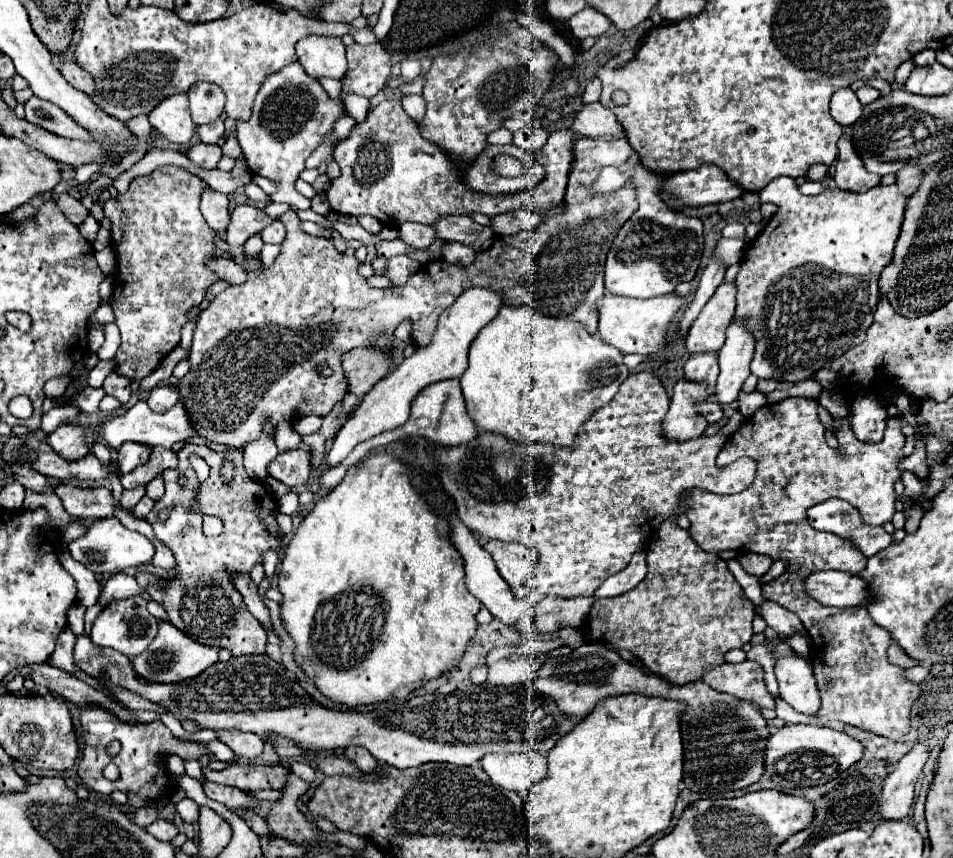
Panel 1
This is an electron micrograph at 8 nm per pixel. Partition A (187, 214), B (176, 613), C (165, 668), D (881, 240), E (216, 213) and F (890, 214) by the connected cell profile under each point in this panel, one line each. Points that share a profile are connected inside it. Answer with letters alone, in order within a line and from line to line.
A
B
C
D F
E

